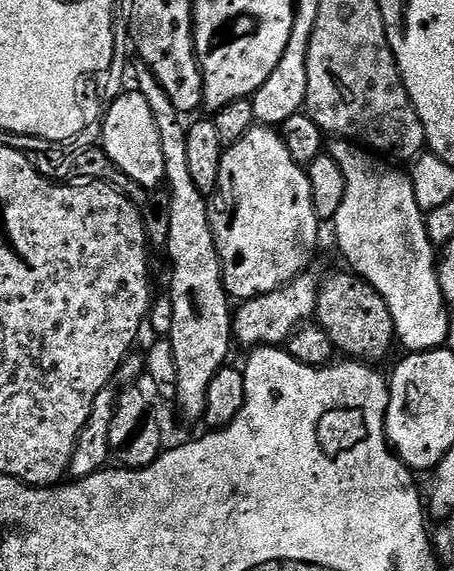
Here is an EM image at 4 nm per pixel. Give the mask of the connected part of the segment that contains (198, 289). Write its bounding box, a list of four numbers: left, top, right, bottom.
[136,67,234,418]

